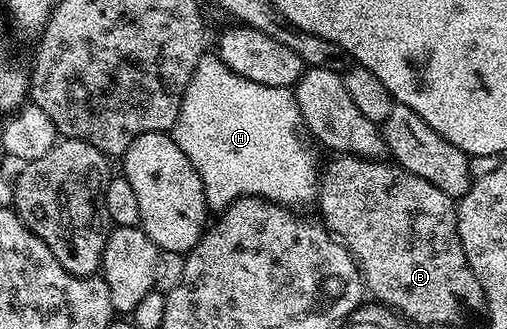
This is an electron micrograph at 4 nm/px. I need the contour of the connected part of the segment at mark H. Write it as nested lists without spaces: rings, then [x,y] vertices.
[[[205,54],[198,62],[198,66],[186,86],[180,113],[176,119],[176,125],[170,130],[170,135],[174,142],[178,142],[178,150],[182,150],[182,154],[186,154],[186,158],[190,158],[190,166],[194,166],[194,170],[198,170],[198,178],[202,178],[202,182],[204,183],[206,202],[213,213],[219,214],[223,212],[235,200],[240,200],[244,196],[262,196],[264,199],[272,201],[273,204],[282,204],[284,207],[293,210],[303,209],[300,208],[303,204],[315,205],[317,203],[318,164],[316,168],[316,160],[312,157],[311,150],[308,149],[309,141],[302,131],[300,111],[298,110],[298,102],[296,101],[296,94],[293,89],[279,88],[278,86],[262,86],[262,82],[250,82],[250,78],[234,74],[234,70],[230,70],[230,66],[226,66],[226,62],[222,62],[219,55]]]

